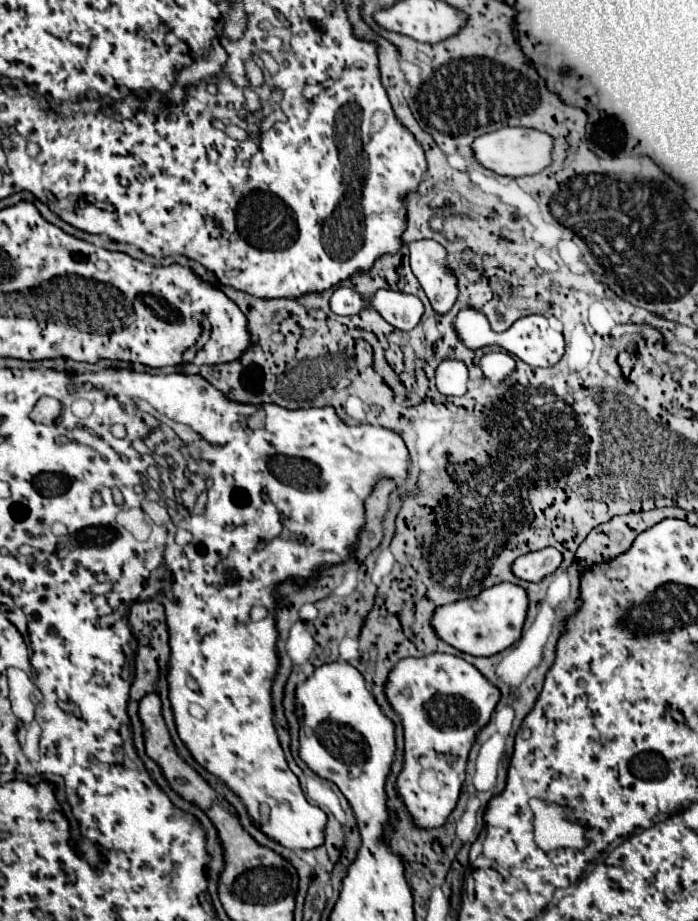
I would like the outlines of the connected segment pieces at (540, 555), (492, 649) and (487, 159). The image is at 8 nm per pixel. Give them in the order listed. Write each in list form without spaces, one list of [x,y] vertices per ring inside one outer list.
[[[546,547],[528,555],[522,555],[520,559],[516,559],[516,563],[512,565],[512,571],[516,577],[532,581],[532,583],[540,583],[546,575],[554,573],[560,563],[562,563],[562,553],[556,551],[554,547]]]
[[[498,583],[490,589],[484,589],[478,597],[438,607],[432,617],[432,627],[440,639],[444,639],[458,651],[468,655],[490,657],[508,649],[520,639],[526,615],[528,593],[514,583]]]
[[[504,127],[494,133],[478,137],[476,143],[472,143],[472,149],[478,163],[482,163],[486,169],[506,177],[524,177],[524,175],[540,173],[552,163],[554,137],[544,131],[528,129],[528,127]]]

